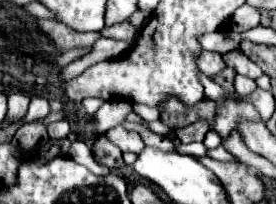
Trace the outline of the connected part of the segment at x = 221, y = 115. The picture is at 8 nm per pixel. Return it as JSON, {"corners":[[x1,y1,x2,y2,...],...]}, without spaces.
{"corners":[[236,101,218,103,214,131,222,139,226,139,236,129,236,125,242,123,242,119,246,119,246,121,260,121,260,115,256,113,256,109,250,103,236,103]]}

